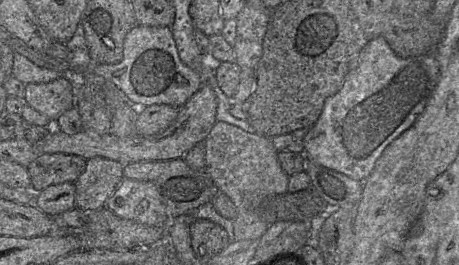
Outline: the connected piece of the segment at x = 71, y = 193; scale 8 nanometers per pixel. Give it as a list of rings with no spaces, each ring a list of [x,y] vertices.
[[[64,182],[48,186],[35,194],[34,204],[49,216],[72,210],[75,207],[75,185]]]

